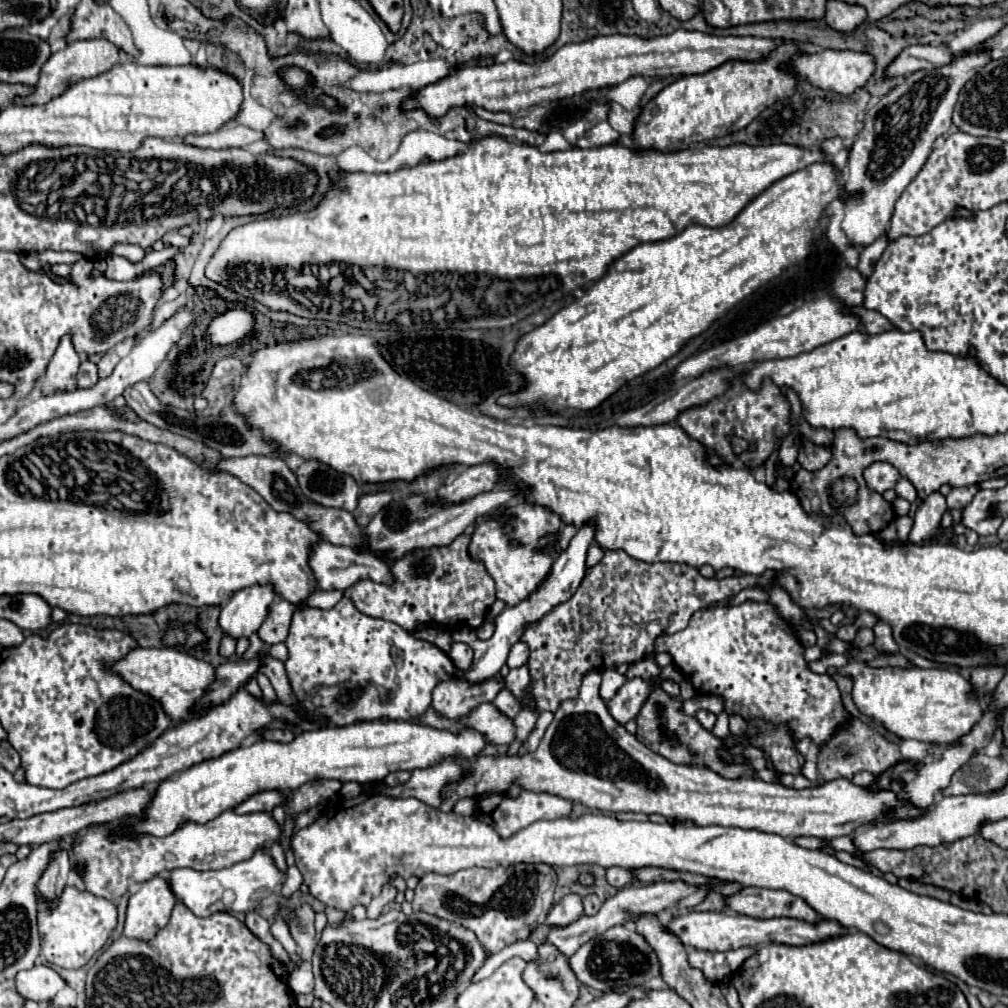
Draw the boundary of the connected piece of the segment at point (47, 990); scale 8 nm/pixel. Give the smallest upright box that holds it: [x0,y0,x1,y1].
[16,964,66,1002]

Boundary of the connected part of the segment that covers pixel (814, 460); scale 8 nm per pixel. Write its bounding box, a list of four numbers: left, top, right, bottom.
[798,438,832,470]

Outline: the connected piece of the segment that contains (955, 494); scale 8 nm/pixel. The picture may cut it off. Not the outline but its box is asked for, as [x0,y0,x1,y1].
[946,486,978,508]

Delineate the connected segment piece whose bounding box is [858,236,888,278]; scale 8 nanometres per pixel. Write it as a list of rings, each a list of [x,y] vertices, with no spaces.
[[[882,236],[882,238],[878,238],[874,244],[870,244],[870,246],[866,246],[866,248],[860,250],[858,272],[860,272],[864,278],[868,278],[868,276],[874,272],[874,266],[876,266],[876,262],[878,262],[878,258],[882,256],[882,250],[888,246],[886,242],[888,242],[886,236]]]

